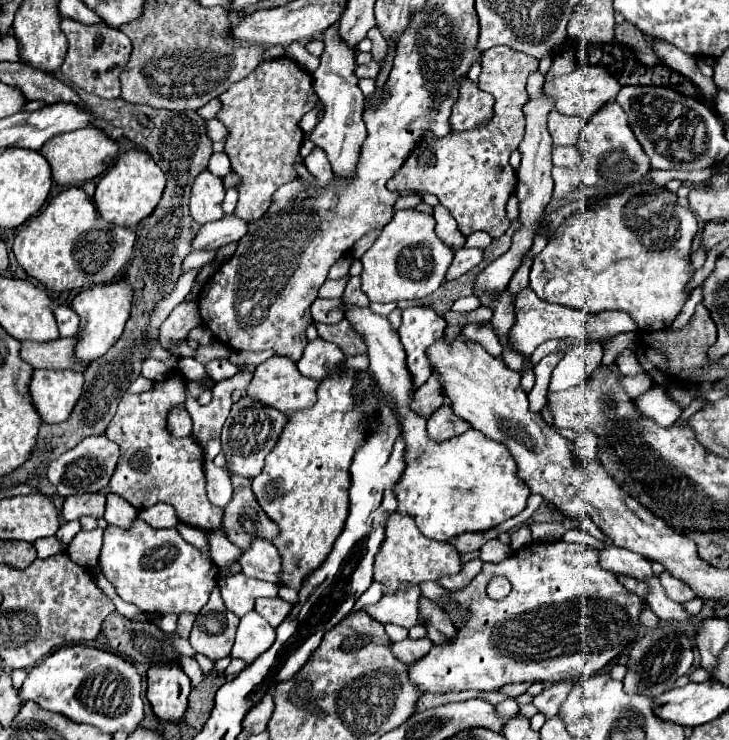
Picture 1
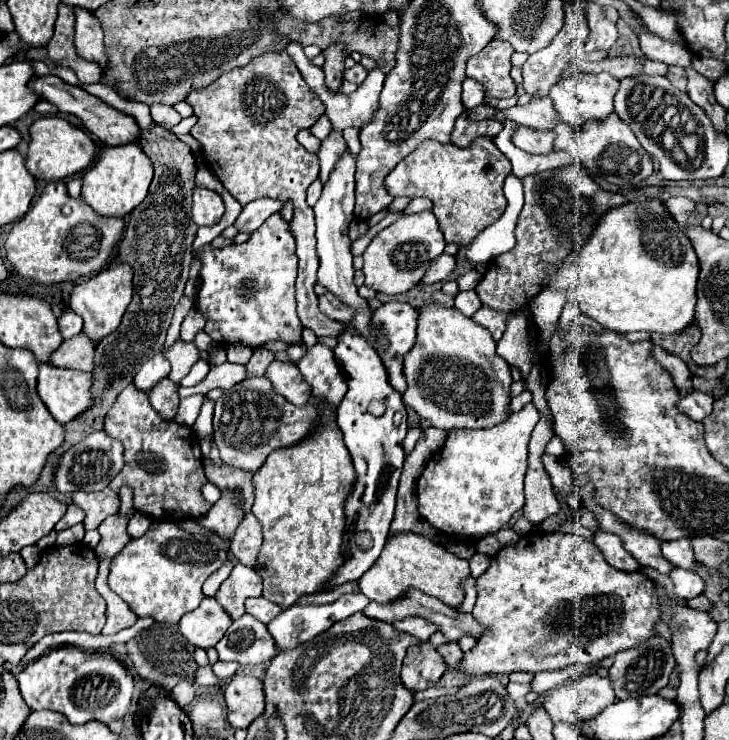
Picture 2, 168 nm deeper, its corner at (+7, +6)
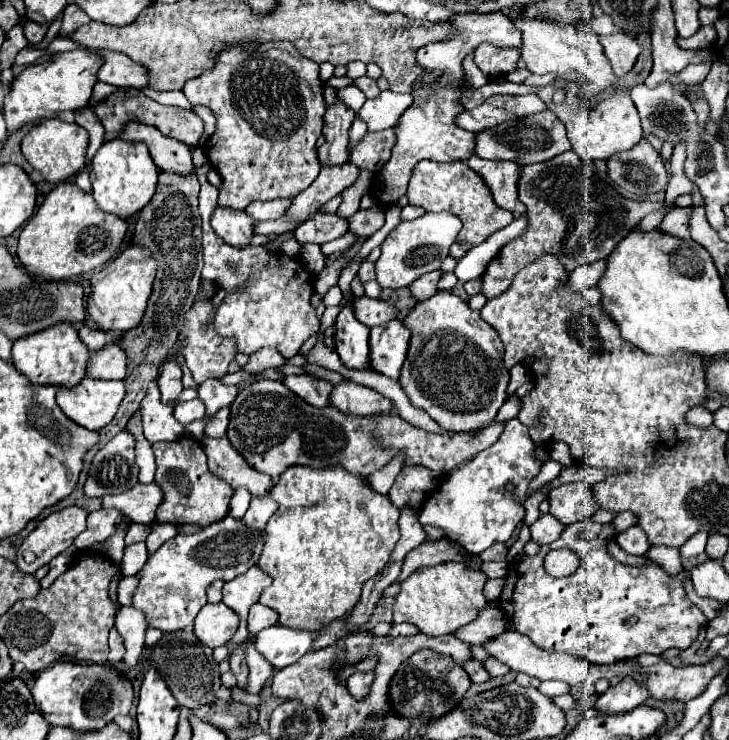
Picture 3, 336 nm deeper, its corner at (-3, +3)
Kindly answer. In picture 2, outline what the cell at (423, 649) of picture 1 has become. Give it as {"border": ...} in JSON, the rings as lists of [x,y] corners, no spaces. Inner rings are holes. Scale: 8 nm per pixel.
{"border":[[[422,641],[406,651],[402,683],[410,685],[410,689],[414,691],[420,691],[426,687],[434,687],[434,683],[442,677],[444,671],[446,663],[440,653],[430,645],[430,641]]]}

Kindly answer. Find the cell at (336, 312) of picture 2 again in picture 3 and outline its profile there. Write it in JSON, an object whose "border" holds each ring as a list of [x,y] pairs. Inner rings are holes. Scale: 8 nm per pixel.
{"border":[[[362,296],[354,302],[356,308],[356,318],[366,324],[368,328],[374,328],[378,324],[386,324],[394,318],[398,318],[398,310],[394,304],[390,302],[382,302],[382,300],[374,300],[368,296]]]}

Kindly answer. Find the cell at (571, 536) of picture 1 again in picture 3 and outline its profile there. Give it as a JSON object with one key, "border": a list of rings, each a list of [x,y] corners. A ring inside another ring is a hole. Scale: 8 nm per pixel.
{"border":[[[632,526],[626,532],[618,534],[616,542],[622,550],[626,550],[632,556],[644,556],[650,548],[650,544],[646,540],[646,532],[642,532],[642,528],[638,528],[638,526]]]}

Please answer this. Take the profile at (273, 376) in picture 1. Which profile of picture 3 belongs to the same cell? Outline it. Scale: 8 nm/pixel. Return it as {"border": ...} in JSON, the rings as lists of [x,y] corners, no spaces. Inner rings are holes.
{"border":[[[300,374],[300,376],[286,376],[284,384],[310,406],[324,408],[330,404],[330,392],[334,386],[328,380],[316,378],[312,374]]]}

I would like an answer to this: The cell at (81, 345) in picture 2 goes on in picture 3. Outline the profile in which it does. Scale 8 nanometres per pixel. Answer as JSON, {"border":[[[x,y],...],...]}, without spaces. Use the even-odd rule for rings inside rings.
{"border":[[[110,344],[100,352],[92,352],[86,374],[100,380],[124,380],[126,376],[126,354],[118,344]]]}

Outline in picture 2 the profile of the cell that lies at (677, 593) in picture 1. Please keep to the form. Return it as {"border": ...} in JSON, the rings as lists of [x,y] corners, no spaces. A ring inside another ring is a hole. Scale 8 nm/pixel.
{"border":[[[674,567],[670,571],[670,579],[674,583],[674,593],[678,597],[684,597],[684,599],[692,599],[692,597],[700,595],[706,587],[704,581],[694,571],[686,571],[680,567]]]}

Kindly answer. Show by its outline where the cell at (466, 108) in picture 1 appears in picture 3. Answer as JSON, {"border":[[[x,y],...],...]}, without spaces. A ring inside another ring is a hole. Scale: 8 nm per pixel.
{"border":[[[470,156],[466,164],[482,176],[486,186],[490,188],[494,202],[498,208],[510,210],[514,218],[520,218],[526,214],[526,206],[518,200],[518,178],[520,178],[520,166],[514,162],[492,162],[492,160],[482,160],[478,156]]]}

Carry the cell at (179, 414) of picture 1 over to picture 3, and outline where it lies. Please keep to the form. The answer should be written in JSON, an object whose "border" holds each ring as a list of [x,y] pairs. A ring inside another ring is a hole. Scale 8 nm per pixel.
{"border":[[[168,358],[162,364],[160,376],[158,376],[158,388],[160,388],[162,400],[166,404],[172,404],[180,396],[180,392],[182,392],[182,370],[180,370],[176,358]]]}

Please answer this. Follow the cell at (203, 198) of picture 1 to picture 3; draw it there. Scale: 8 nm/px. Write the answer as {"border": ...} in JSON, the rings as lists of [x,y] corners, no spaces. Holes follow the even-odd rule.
{"border":[[[216,208],[212,214],[212,228],[214,232],[230,246],[244,248],[252,242],[254,236],[254,220],[242,210],[230,208]]]}

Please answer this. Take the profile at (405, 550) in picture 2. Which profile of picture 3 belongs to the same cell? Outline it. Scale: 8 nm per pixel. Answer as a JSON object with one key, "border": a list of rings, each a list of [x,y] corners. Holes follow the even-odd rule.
{"border":[[[444,562],[438,568],[416,570],[400,586],[400,594],[394,604],[394,622],[414,624],[426,636],[454,634],[458,628],[478,618],[478,612],[488,604],[482,588],[488,576],[484,572],[468,570],[460,562]]]}

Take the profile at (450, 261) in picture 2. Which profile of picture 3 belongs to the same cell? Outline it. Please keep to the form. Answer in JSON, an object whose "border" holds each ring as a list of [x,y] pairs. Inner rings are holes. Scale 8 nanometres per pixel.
{"border":[[[428,272],[426,276],[420,276],[418,280],[414,280],[414,286],[410,286],[410,296],[416,300],[426,300],[436,292],[436,282],[440,280],[442,272]]]}

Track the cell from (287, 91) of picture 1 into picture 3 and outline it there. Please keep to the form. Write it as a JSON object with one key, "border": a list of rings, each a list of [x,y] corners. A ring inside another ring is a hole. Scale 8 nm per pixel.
{"border":[[[246,42],[228,46],[218,52],[214,60],[214,68],[192,78],[184,84],[182,92],[192,104],[208,106],[216,116],[216,132],[206,142],[206,150],[210,164],[222,176],[218,206],[244,210],[254,200],[290,198],[306,190],[320,172],[314,146],[322,134],[322,116],[326,112],[322,84],[318,80],[318,64],[306,60],[290,42]]]}

